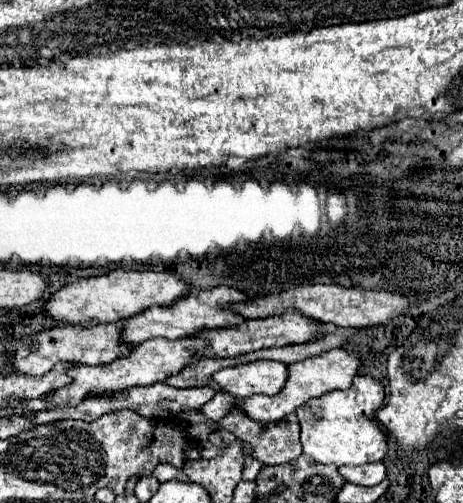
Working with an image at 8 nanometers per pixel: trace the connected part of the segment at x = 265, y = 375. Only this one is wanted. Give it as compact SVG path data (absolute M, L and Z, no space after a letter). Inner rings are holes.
M260 359L220 369L212 375L212 381L220 387L220 391L230 393L232 397L250 397L256 393L276 395L284 387L286 377L286 363Z

